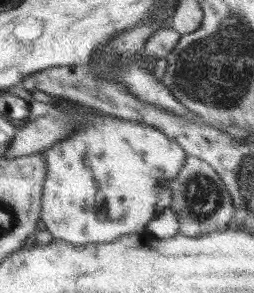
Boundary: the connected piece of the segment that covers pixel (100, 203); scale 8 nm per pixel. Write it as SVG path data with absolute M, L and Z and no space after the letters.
M75 113L75 115L80 117L78 129L76 129L72 135L68 135L68 137L59 141L59 143L44 149L42 152L46 171L45 184L43 184L42 192L40 220L45 224L45 229L49 230L54 240L63 240L75 246L111 243L111 241L117 241L119 237L142 232L146 225L153 221L155 217L161 215L165 209L170 208L172 203L172 191L169 189L169 183L178 177L179 170L184 166L187 153L183 151L183 148L174 139L167 137L162 131L151 127L151 125L131 122L121 118L111 118L109 114L105 114L103 118L96 118L94 114L82 116Z

